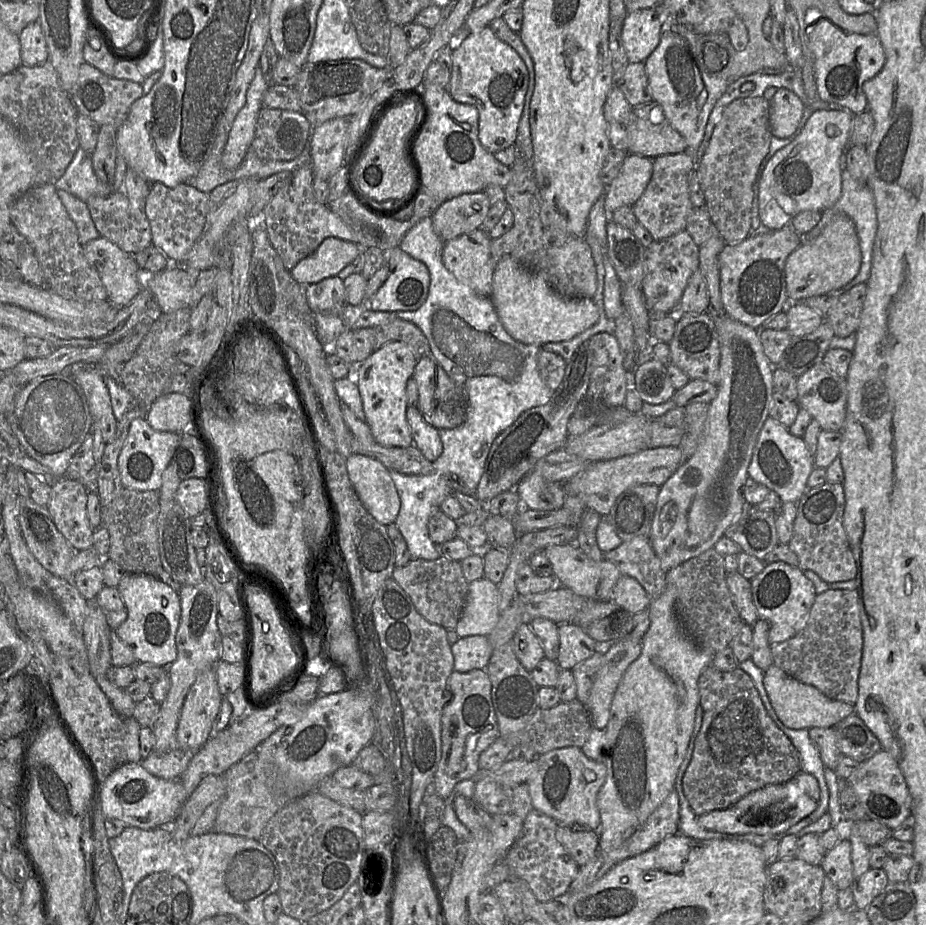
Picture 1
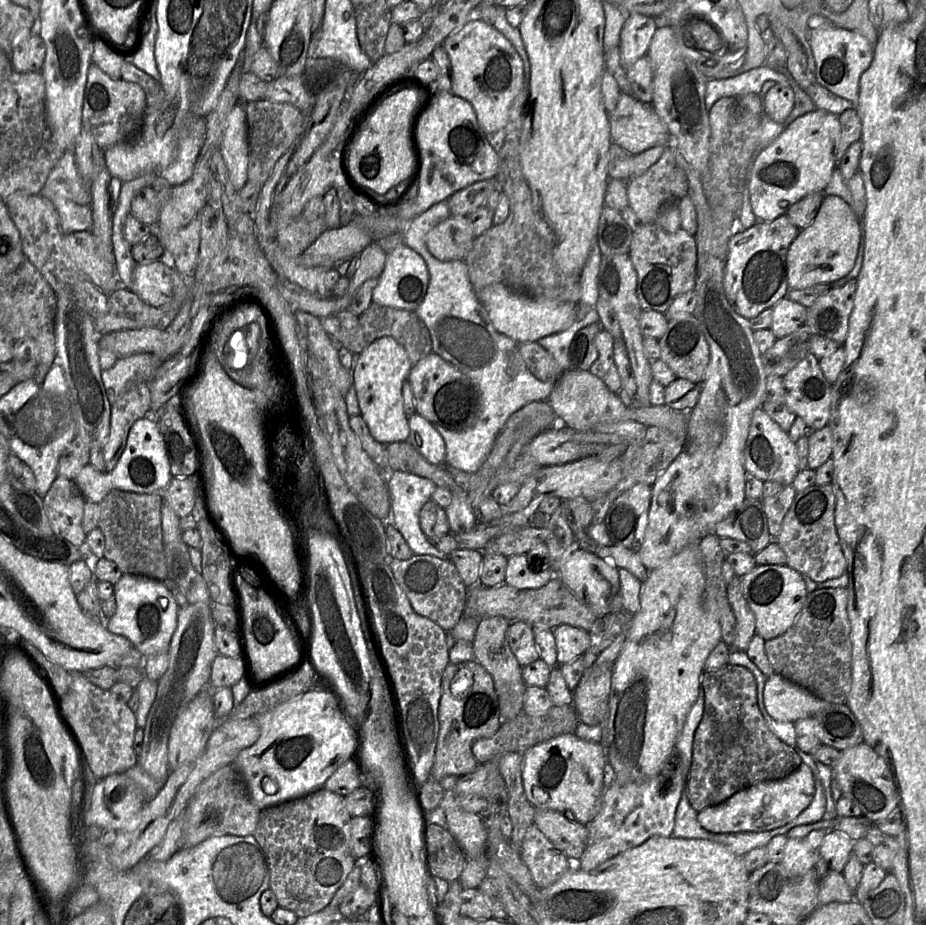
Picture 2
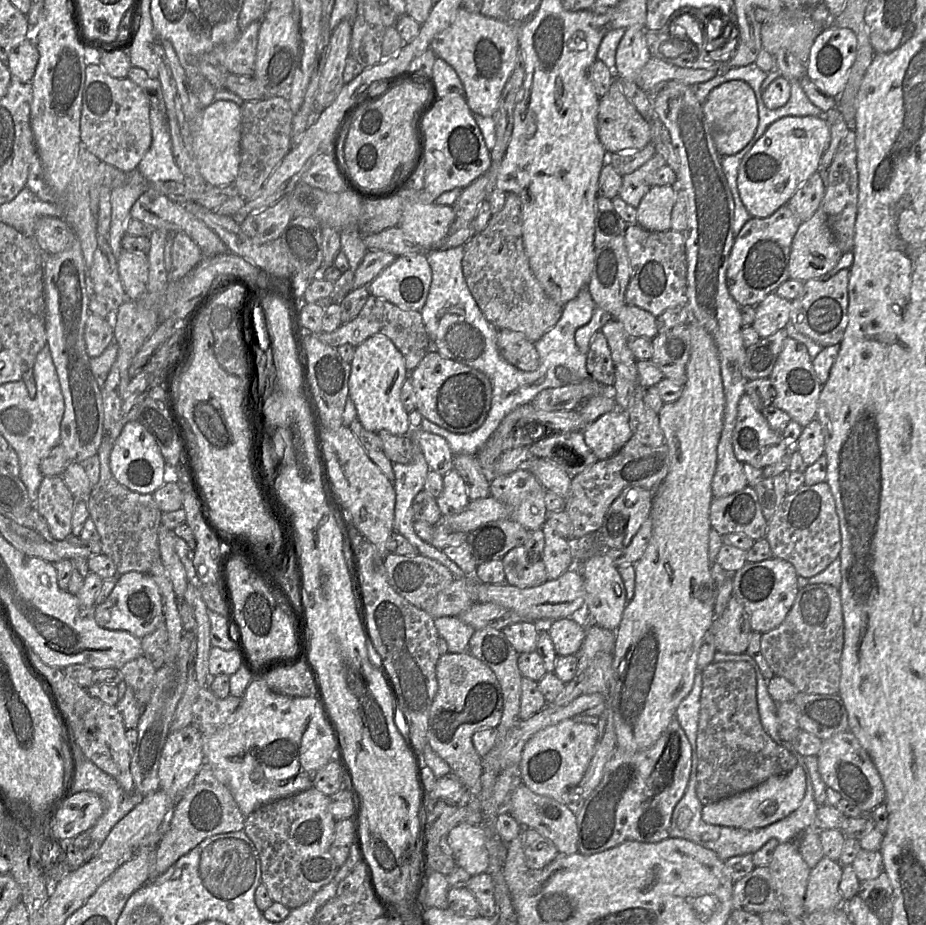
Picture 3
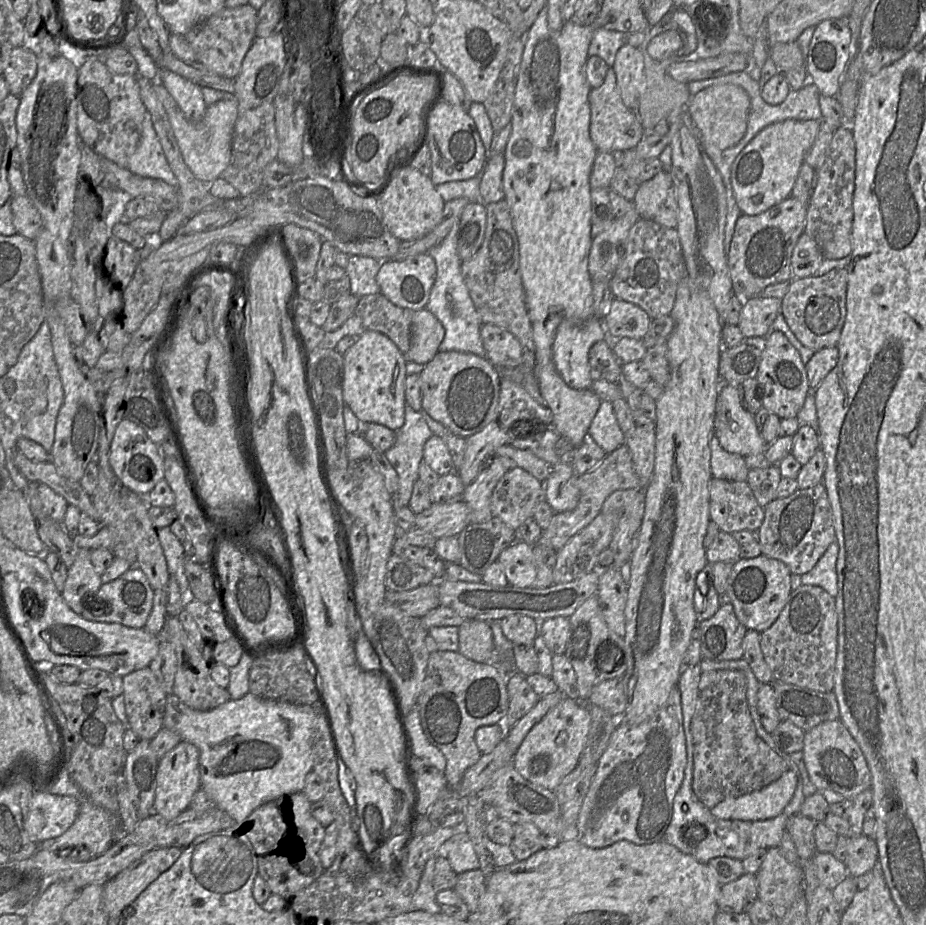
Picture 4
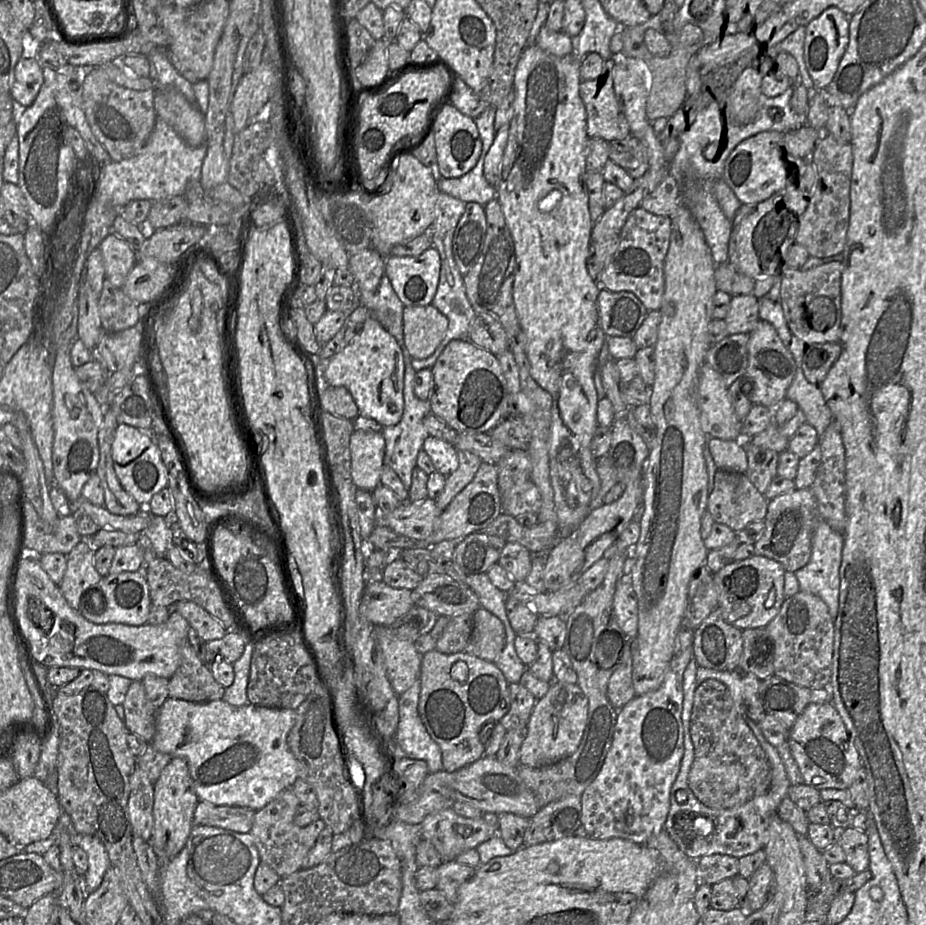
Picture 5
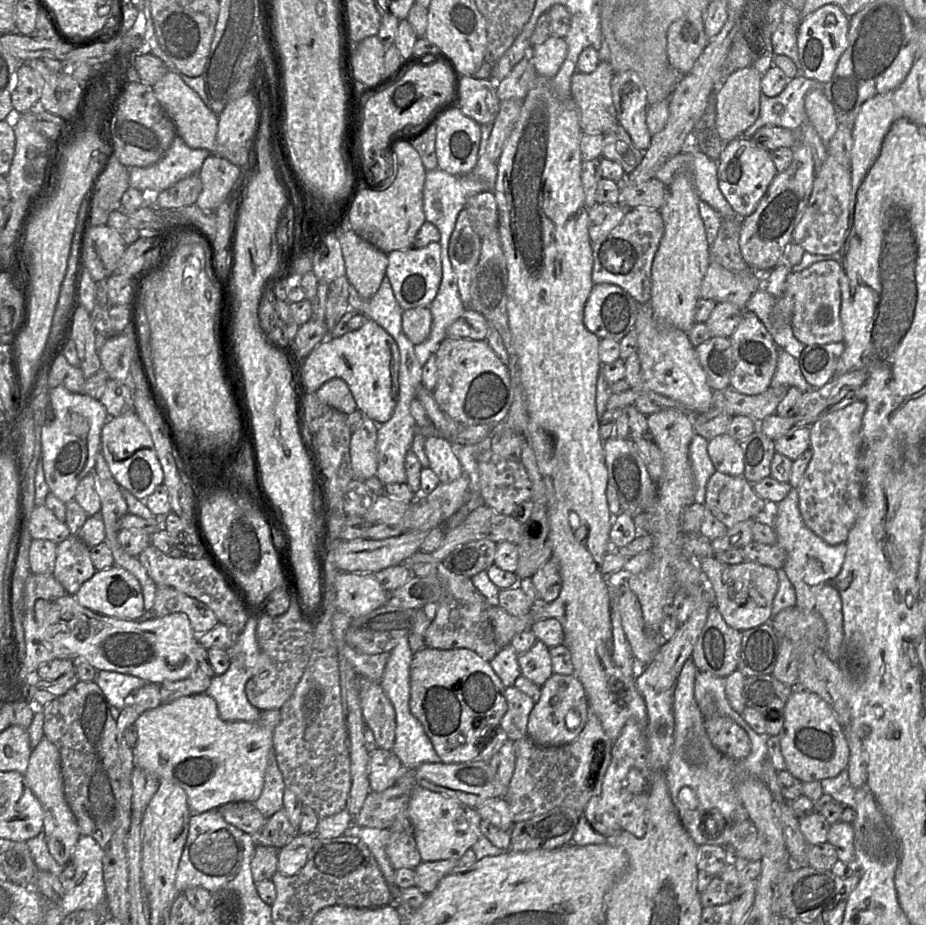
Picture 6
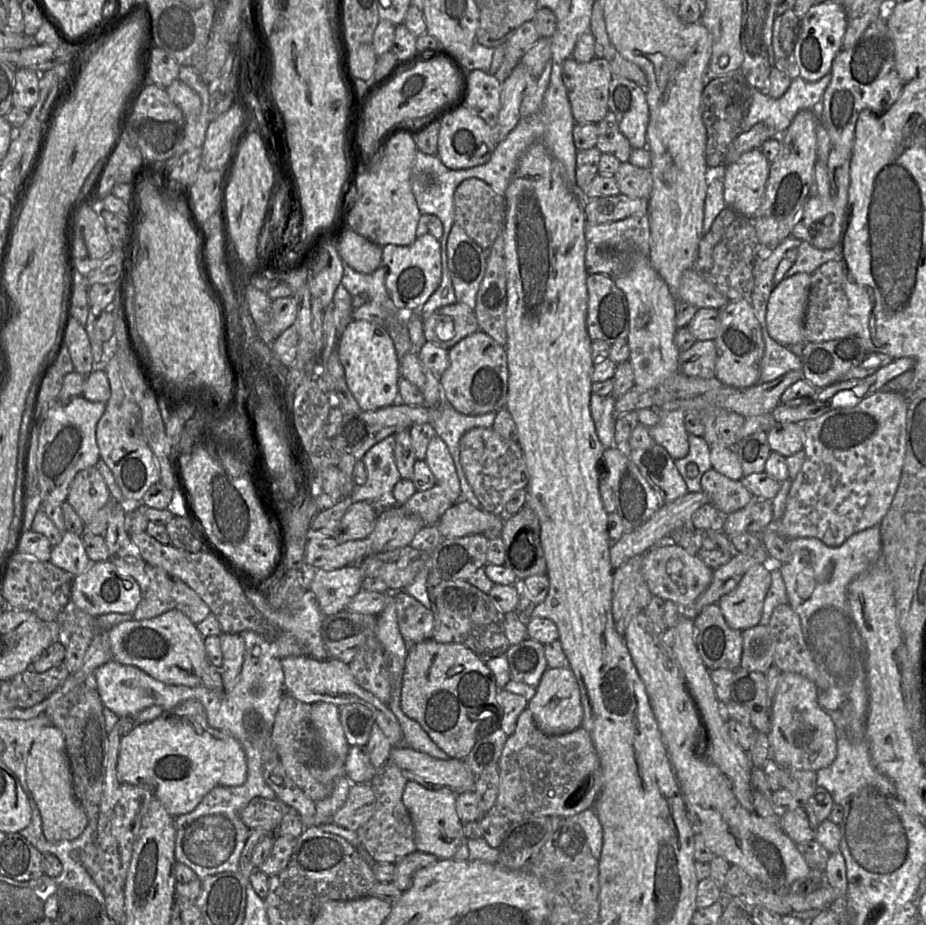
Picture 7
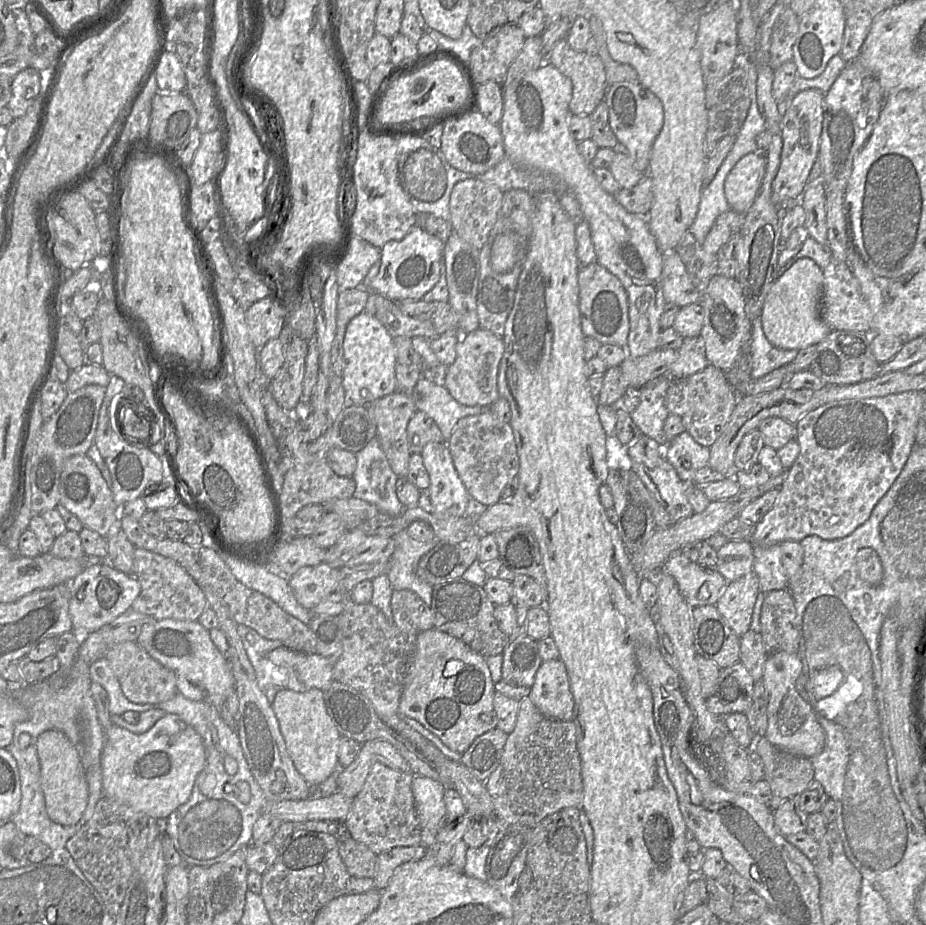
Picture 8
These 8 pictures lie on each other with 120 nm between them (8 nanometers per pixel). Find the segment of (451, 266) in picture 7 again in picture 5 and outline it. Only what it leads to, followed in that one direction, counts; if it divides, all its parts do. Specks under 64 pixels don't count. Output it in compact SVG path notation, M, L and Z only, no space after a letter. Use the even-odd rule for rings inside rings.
M466 203L452 240L453 257L463 276L477 263L484 246L486 231L484 207L478 203Z

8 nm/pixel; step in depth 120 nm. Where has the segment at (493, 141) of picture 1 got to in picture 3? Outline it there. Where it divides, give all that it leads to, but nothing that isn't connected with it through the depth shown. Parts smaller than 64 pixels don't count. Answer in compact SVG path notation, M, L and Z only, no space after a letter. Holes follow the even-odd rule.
M461 7L451 24L431 41L430 49L435 56L443 59L458 75L473 114L492 117L497 110L501 92L518 58L520 27L521 23L497 20Z

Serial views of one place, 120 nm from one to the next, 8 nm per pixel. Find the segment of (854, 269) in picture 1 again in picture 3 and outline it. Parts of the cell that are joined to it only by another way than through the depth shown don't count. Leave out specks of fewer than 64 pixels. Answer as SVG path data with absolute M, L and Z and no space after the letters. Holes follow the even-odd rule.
M819 207L814 215L801 223L793 239L789 260L789 278L806 282L832 270L844 253L829 227L826 213Z

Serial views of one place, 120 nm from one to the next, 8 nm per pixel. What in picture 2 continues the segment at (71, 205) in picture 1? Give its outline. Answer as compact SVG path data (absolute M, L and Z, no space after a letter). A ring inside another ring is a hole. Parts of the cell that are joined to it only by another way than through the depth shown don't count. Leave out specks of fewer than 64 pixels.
M44 188L39 195L49 199L55 206L64 234L92 231L93 217L90 205L77 204Z

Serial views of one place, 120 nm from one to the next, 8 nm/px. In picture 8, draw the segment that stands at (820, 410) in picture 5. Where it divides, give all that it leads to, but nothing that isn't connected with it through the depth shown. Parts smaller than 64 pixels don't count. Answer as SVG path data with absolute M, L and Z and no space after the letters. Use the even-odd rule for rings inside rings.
M755 319L752 321L751 351L753 379L762 378L774 370L792 363L798 355L798 350L785 350L773 346Z

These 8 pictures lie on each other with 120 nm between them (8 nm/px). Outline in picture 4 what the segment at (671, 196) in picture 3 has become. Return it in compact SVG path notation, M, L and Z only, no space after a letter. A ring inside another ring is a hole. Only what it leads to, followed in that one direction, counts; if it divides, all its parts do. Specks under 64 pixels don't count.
M664 169L652 179L639 185L633 199L633 207L641 218L653 219L664 204L672 186L669 169Z

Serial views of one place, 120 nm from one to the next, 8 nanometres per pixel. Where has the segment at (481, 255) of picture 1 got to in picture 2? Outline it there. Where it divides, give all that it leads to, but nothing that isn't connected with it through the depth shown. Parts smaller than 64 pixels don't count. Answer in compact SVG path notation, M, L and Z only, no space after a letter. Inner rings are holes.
M450 215L426 234L426 246L440 261L464 261L474 239L472 226L467 217Z

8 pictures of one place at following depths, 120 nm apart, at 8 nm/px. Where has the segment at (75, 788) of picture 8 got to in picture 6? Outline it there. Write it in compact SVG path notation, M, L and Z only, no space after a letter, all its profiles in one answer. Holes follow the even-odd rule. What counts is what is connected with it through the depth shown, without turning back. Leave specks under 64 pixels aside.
M45 736L32 749L24 775L43 810L43 831L48 850L55 861L65 867L70 862L72 851L81 835L76 819L65 799L59 750Z

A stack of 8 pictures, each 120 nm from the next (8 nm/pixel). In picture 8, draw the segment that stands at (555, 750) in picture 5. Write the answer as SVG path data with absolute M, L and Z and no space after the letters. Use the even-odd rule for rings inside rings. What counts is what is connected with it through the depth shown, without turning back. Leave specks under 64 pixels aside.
M560 659L541 663L529 696L543 715L562 721L573 720L575 703L566 667Z

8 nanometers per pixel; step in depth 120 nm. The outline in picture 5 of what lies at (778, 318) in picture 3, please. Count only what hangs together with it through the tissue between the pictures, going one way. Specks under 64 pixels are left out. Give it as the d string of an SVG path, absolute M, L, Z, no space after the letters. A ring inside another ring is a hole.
M732 296L730 309L724 319L729 335L752 332L758 324L759 299L753 296Z

